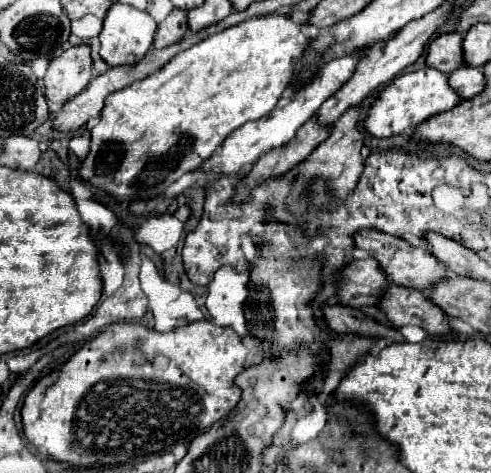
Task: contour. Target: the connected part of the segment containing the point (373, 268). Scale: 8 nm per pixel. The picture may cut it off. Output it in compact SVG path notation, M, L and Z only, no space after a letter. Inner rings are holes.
M355 259L341 275L339 299L343 305L355 309L377 307L387 287L389 279L375 259Z

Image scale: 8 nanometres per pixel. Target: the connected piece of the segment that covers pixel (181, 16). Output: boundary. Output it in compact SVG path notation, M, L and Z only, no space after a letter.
M175 9L163 23L159 23L153 47L155 49L169 47L169 45L181 41L185 35L187 35L187 17L183 11Z

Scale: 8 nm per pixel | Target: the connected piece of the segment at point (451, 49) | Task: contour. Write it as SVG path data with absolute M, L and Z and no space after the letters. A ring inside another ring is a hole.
M461 33L439 35L429 45L427 65L429 67L435 67L435 69L441 69L443 73L451 73L451 71L463 67L465 61L463 61L461 41L463 41L463 35Z

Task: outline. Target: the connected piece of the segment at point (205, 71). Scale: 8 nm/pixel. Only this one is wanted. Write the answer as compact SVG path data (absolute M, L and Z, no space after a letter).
M267 13L245 19L221 33L213 33L191 49L177 53L157 73L105 99L101 119L91 129L91 151L79 167L79 177L115 197L129 197L133 201L161 195L183 173L197 169L209 159L229 133L247 121L263 117L277 105L279 97L293 81L295 61L307 53L309 43L311 37L305 35L303 23L293 21L291 15L285 13Z

